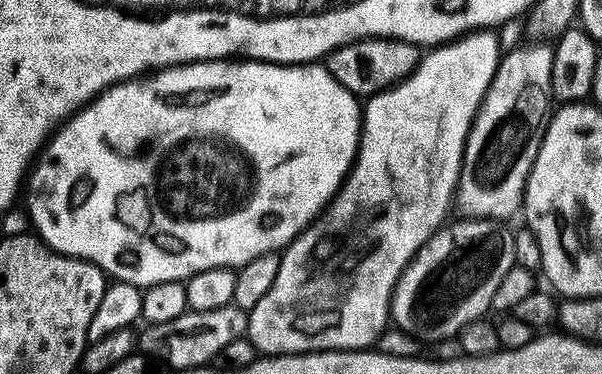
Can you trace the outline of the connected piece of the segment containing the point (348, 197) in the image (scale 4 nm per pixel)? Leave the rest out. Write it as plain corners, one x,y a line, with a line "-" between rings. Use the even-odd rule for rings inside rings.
488,29
465,33
443,45
433,46
429,51
432,52
429,55
427,52
406,78
393,86
385,87
382,91
377,91
374,95
367,96
362,107
360,143
356,147
356,157
352,161
352,168
340,185
340,190
333,195
328,206
287,247
283,248
278,265
278,277
274,277
274,285
270,285
266,297
262,297
262,301
258,301
258,305
254,305
254,309
248,312
246,335
256,346
257,352
271,357
303,355
309,351
358,351
371,348
389,326
392,292
396,290
400,274
416,252
424,246
426,240
440,230
445,222
444,214
447,213
448,206
453,206
456,185
460,182
460,164
464,161
464,143
468,140
468,130
472,128
472,120
476,117
480,102
484,100
484,94
488,92
488,86
496,78
496,66
500,64
502,58
497,36

